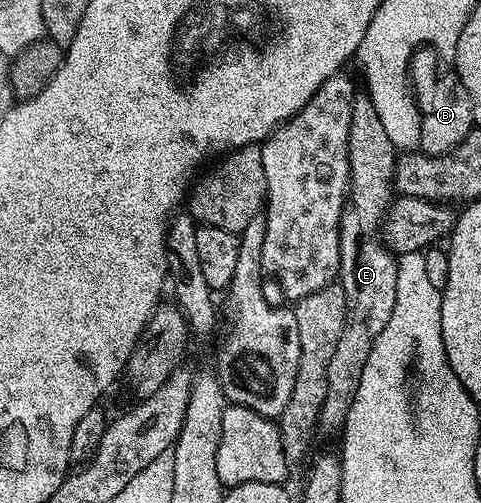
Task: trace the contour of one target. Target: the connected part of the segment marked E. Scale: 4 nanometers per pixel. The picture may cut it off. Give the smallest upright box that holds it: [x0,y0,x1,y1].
[317,96,398,434]

